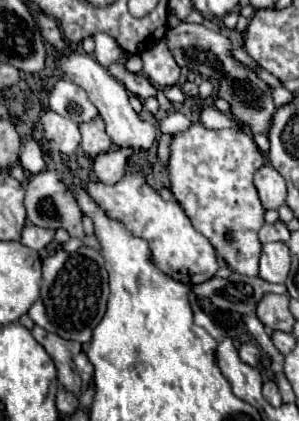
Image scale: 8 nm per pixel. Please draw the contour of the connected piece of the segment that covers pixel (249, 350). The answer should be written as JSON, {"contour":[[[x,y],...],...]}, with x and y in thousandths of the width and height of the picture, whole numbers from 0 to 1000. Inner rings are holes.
{"contour":[[[819,812],[819,817],[806,817],[806,827],[799,827],[799,850],[806,850],[813,860],[826,860],[833,869],[860,869],[860,860],[866,860],[866,822],[860,822],[853,812]]]}

